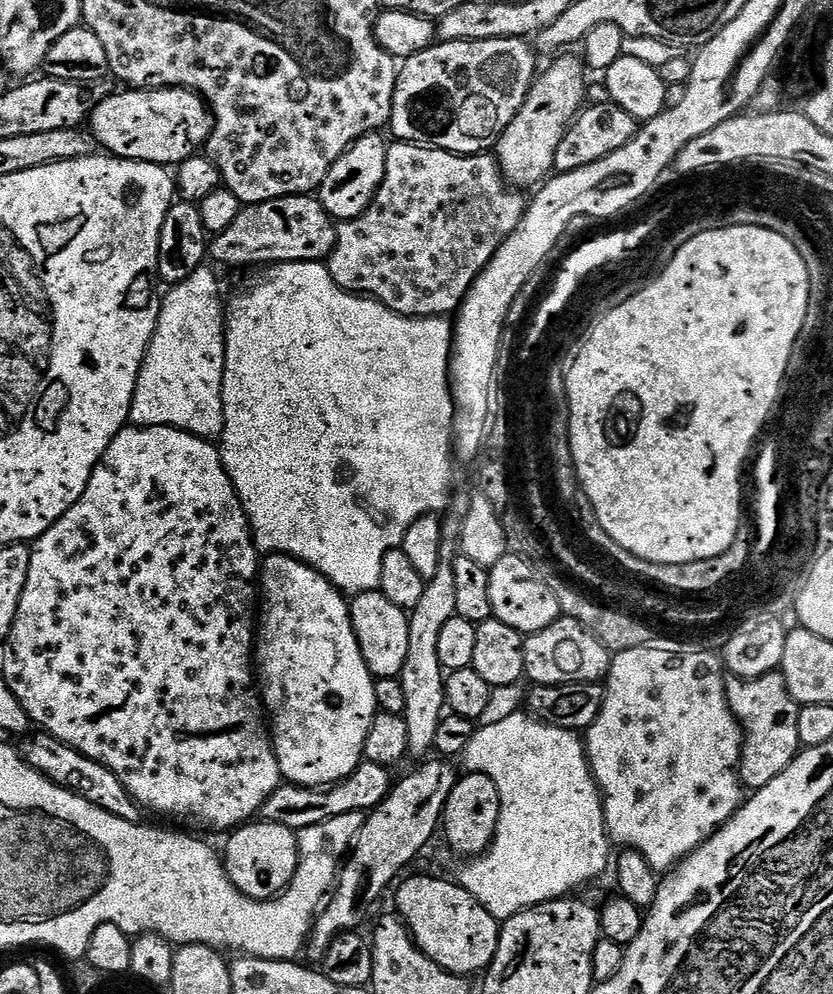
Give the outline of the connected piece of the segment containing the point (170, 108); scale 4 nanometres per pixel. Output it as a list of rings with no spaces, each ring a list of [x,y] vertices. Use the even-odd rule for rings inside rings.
[[[134,88],[113,91],[92,110],[90,135],[105,153],[119,160],[137,160],[165,166],[179,166],[207,145],[214,123],[211,111],[200,93],[188,88]]]

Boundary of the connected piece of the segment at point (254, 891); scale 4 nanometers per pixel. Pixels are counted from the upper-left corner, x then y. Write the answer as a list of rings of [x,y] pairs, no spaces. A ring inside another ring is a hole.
[[[249,822],[233,831],[228,845],[222,848],[224,869],[230,882],[242,894],[255,900],[271,900],[288,889],[300,864],[297,833],[286,826]]]

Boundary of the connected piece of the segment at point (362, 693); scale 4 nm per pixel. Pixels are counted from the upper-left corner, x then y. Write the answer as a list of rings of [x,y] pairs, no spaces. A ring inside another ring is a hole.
[[[268,554],[263,557],[258,568],[258,600],[258,631],[254,637],[254,660],[258,665],[258,684],[262,689],[262,703],[266,709],[267,719],[270,721],[272,749],[276,751],[280,775],[287,783],[300,784],[304,788],[323,788],[334,785],[350,774],[354,774],[356,767],[364,760],[366,734],[370,734],[370,726],[378,711],[374,698],[376,680],[366,666],[366,658],[362,658],[362,650],[354,634],[349,601],[345,593],[333,586],[319,570],[283,554]]]

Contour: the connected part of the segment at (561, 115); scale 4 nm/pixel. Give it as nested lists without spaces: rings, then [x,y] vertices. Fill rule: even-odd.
[[[572,54],[561,55],[556,58],[561,60],[554,61],[545,72],[543,69],[537,75],[522,110],[518,110],[514,122],[506,126],[495,146],[494,155],[500,171],[517,189],[524,190],[527,184],[536,186],[549,179],[556,166],[554,154],[558,154],[558,142],[562,142],[566,130],[585,107],[585,92],[590,83],[589,77],[584,77],[586,64],[583,59],[575,60],[568,55]]]

